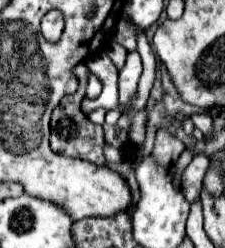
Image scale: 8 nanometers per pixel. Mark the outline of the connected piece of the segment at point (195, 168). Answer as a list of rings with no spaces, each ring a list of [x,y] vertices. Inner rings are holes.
[[[197,155],[197,157],[191,159],[191,163],[187,165],[187,169],[183,173],[183,195],[189,203],[193,203],[193,199],[200,196],[207,163],[209,161],[207,161],[205,155]]]

